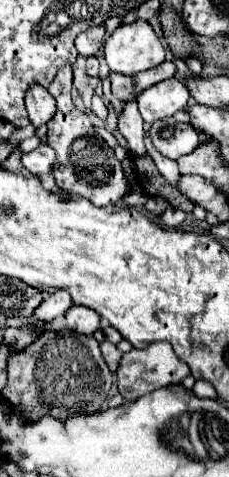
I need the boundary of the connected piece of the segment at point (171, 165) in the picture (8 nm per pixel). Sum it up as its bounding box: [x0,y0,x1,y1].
[144,136,180,186]

